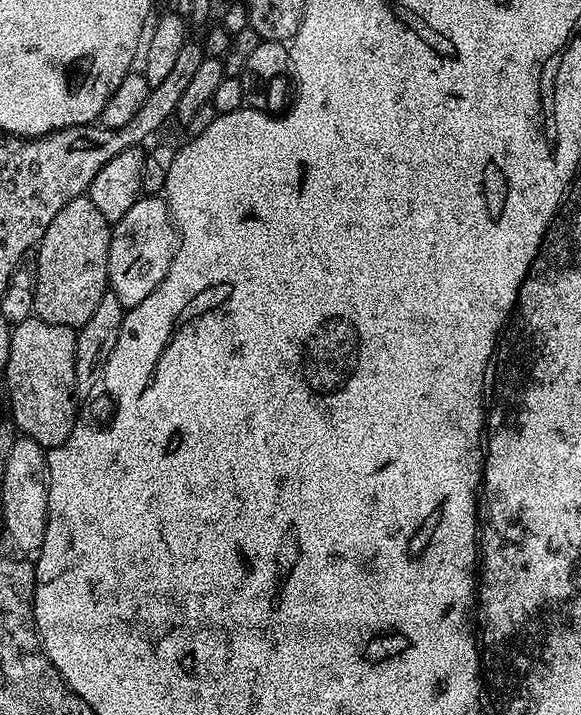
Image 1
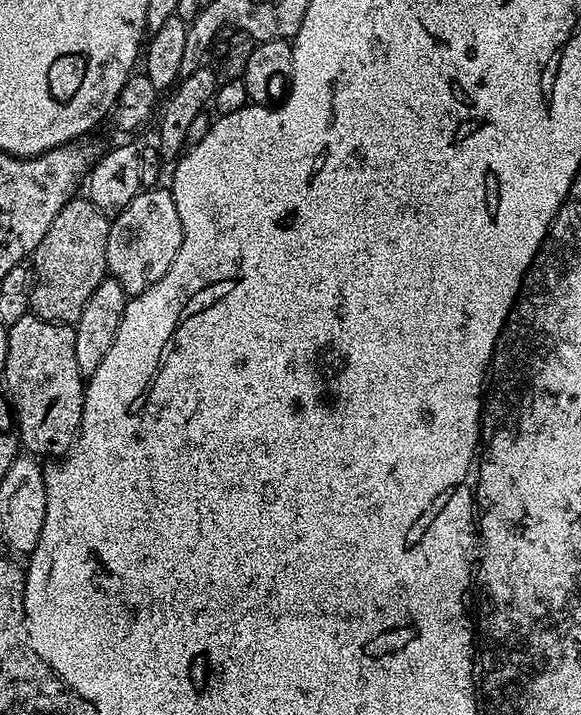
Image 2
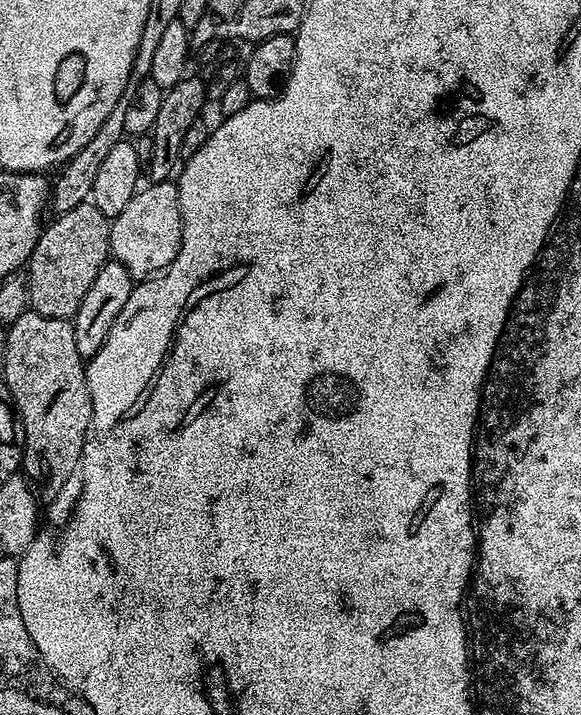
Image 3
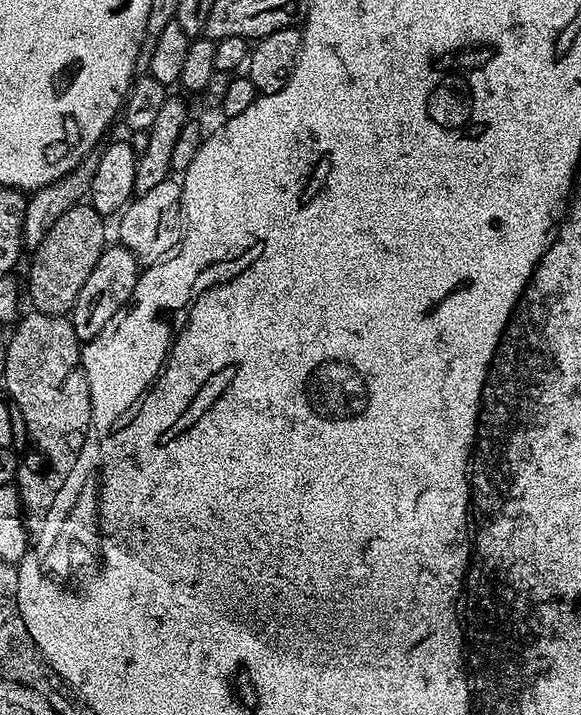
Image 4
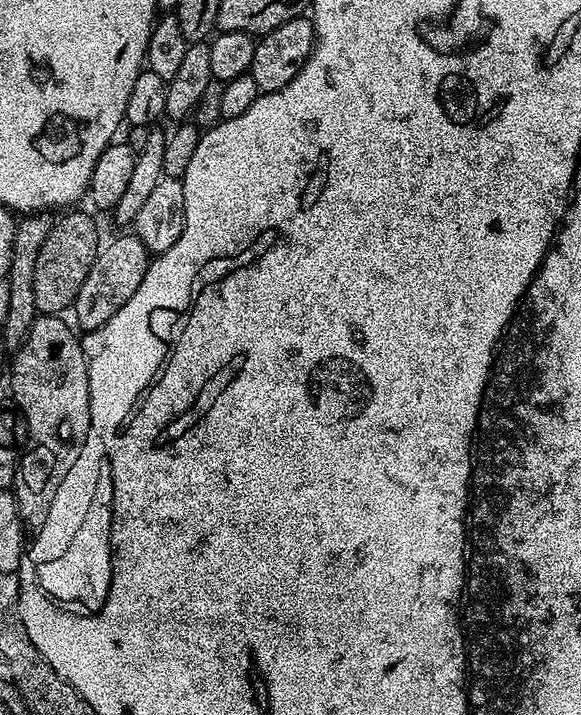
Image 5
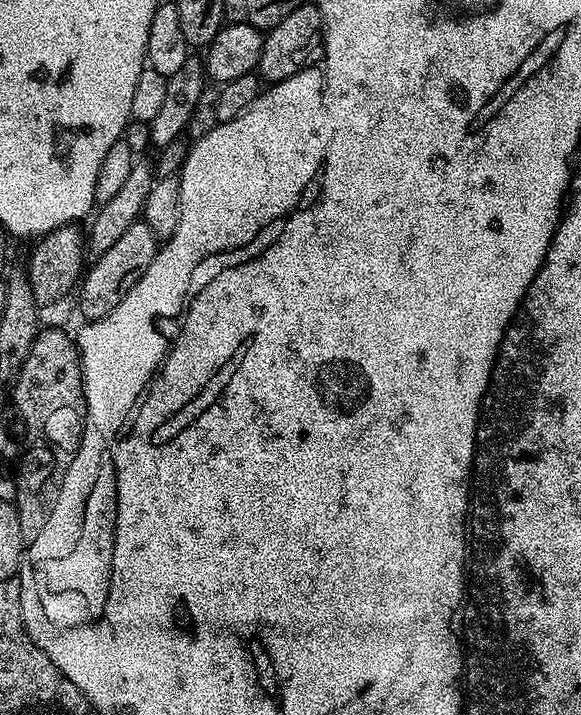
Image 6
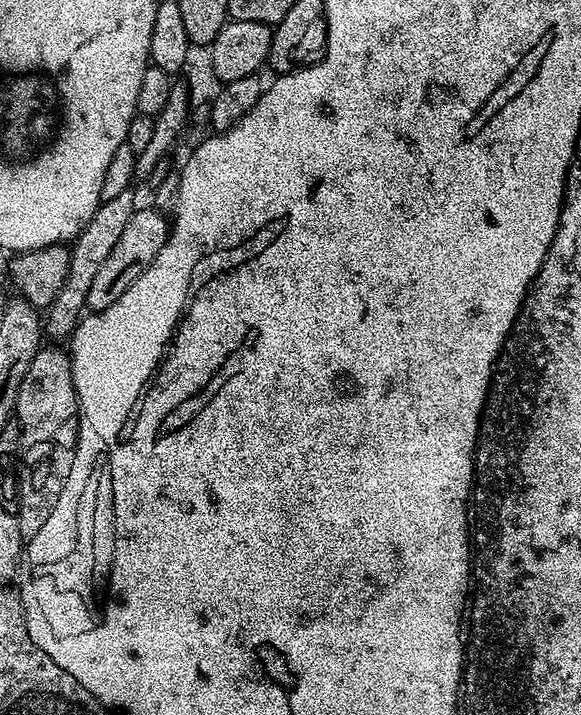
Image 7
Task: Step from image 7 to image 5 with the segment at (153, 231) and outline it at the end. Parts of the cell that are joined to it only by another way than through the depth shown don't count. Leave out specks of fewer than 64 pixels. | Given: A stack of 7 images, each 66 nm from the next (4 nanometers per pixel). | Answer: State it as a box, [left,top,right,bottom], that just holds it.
[74,234,150,332]

